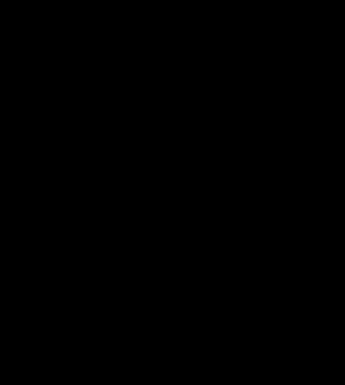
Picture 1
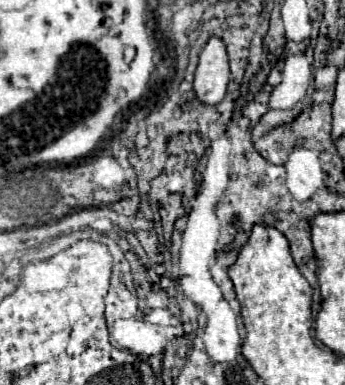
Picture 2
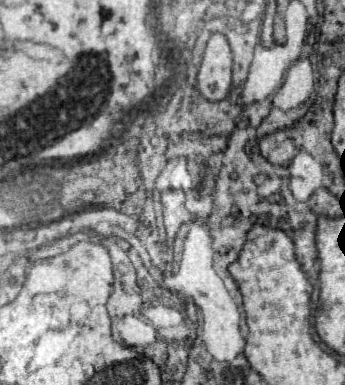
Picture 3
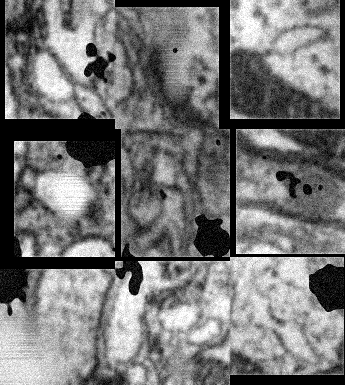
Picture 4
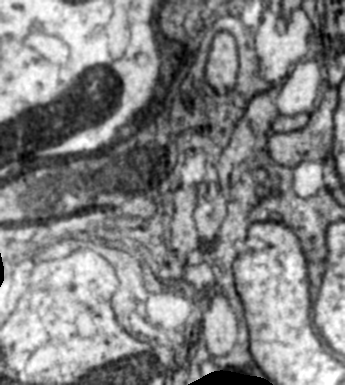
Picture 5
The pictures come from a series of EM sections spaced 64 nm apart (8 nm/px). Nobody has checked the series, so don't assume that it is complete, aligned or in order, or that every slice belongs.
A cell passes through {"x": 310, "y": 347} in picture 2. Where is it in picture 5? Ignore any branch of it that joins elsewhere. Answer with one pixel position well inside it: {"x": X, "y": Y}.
{"x": 272, "y": 277}

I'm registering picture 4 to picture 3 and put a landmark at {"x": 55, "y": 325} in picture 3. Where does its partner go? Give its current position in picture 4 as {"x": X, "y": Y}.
{"x": 288, "y": 314}

